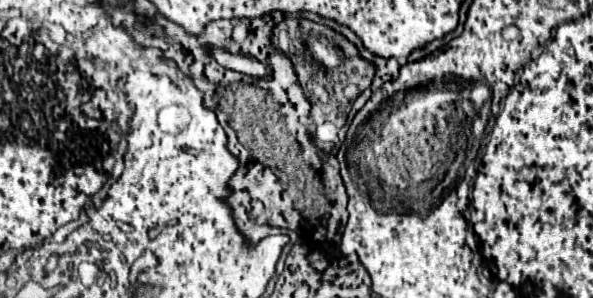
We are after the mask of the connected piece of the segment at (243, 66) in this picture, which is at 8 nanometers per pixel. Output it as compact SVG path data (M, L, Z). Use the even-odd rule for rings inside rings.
M208 48L210 56L224 68L228 70L236 70L240 74L244 72L252 72L252 56L238 56L238 54L228 54L228 52L220 52L220 48Z

